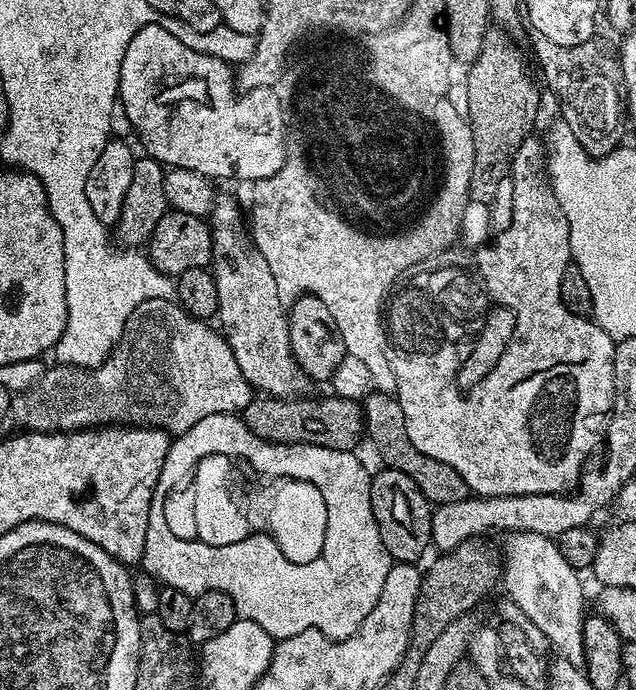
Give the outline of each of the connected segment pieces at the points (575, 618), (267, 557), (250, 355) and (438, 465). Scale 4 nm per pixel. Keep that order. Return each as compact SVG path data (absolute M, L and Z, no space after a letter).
M514 532L503 537L502 547L502 588L505 588L507 599L513 600L546 634L549 645L557 648L563 659L583 669L584 647L582 646L582 626L586 609L584 609L584 588L580 585L581 573L562 558L556 540L550 536L533 532Z
M276 444L276 464L278 466L292 466L292 474L312 474L312 480L326 490L330 498L330 526L326 538L326 550L320 560L312 560L306 564L292 564L284 560L268 538L270 534L256 530L248 524L244 532L244 544L230 546L216 550L206 548L200 544L184 544L172 542L160 514L160 504L152 502L150 518L146 526L146 546L142 568L147 575L152 576L163 587L182 590L193 598L201 596L203 592L218 590L222 594L230 594L236 607L239 619L258 622L266 634L270 634L273 641L279 642L290 638L294 634L302 634L302 630L316 628L330 640L345 640L360 631L362 622L366 622L366 614L374 610L380 601L382 586L386 586L386 574L390 574L393 558L382 546L382 534L378 534L378 522L374 522L374 510L370 506L370 482L372 477L369 469L364 469L362 461L356 457L355 451L343 452L317 444Z
M262 262L255 263L211 265L210 271L218 286L216 311L222 335L228 341L238 368L257 393L277 400L307 397L310 381L290 350L285 301L268 267Z
M372 391L362 402L364 410L364 432L372 439L378 455L384 459L383 463L394 470L402 470L422 490L429 504L439 506L450 502L462 502L469 499L470 493L466 482L462 482L462 474L454 470L446 462L438 462L438 458L430 458L430 454L422 454L414 442L410 442L410 434L406 434L406 418L402 408L391 392Z

